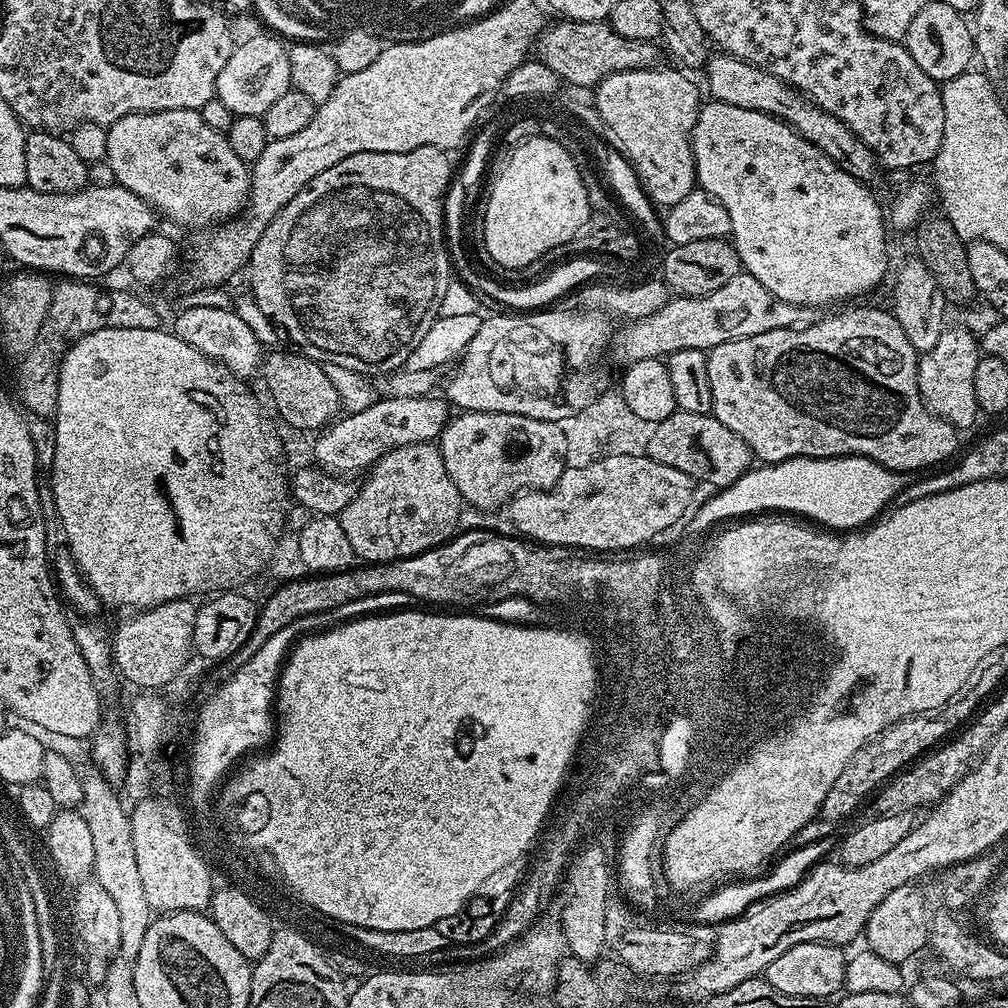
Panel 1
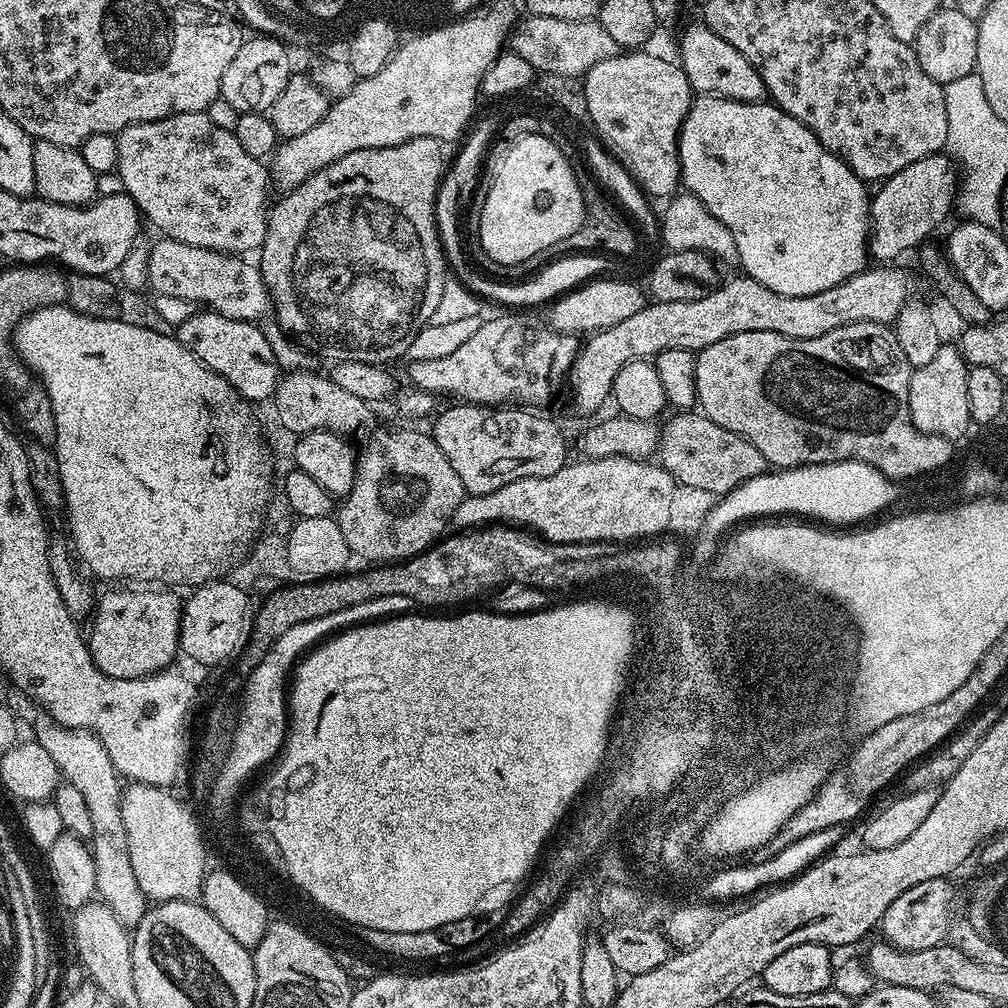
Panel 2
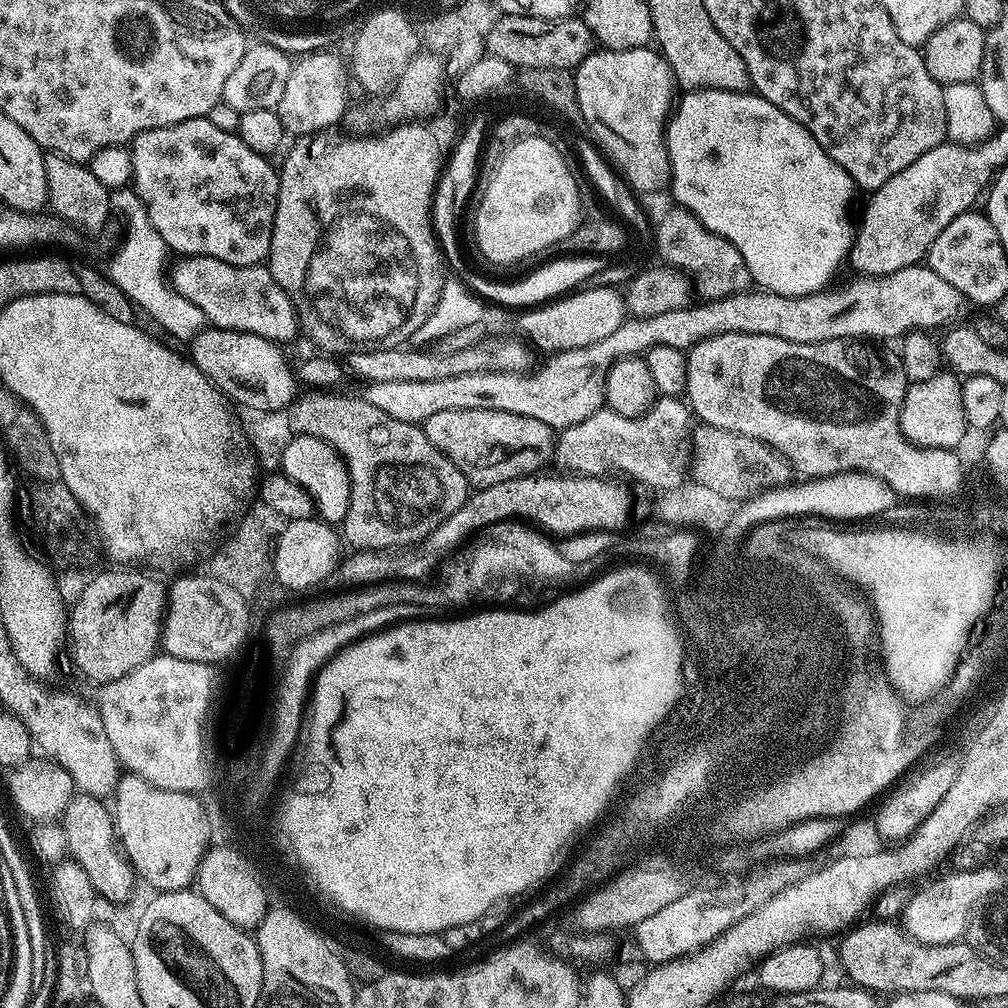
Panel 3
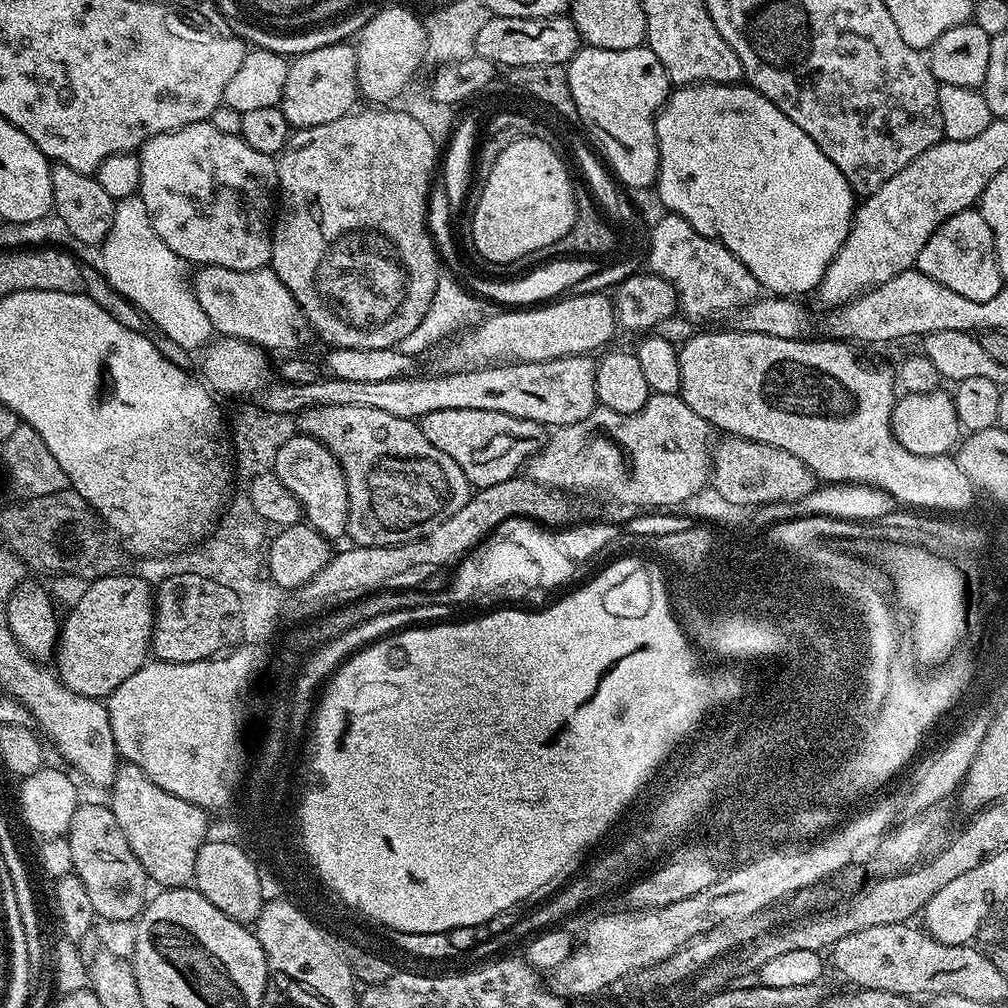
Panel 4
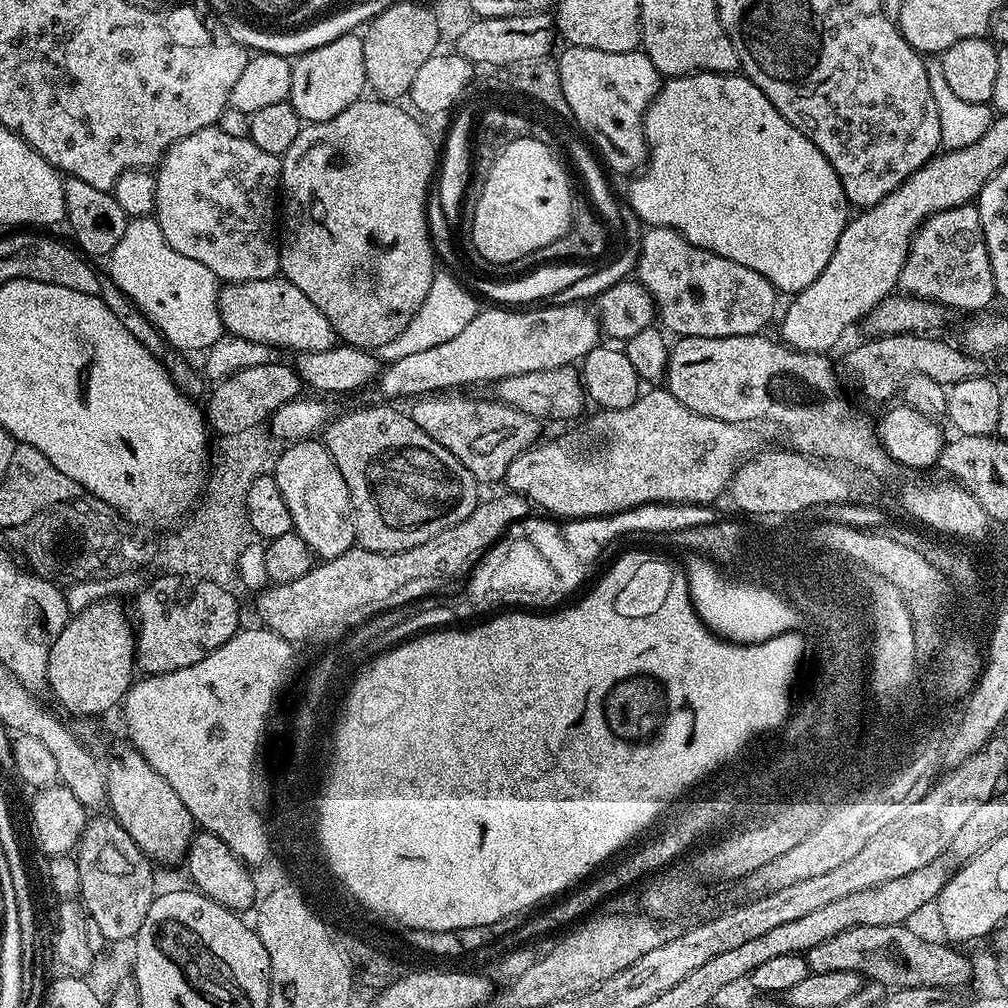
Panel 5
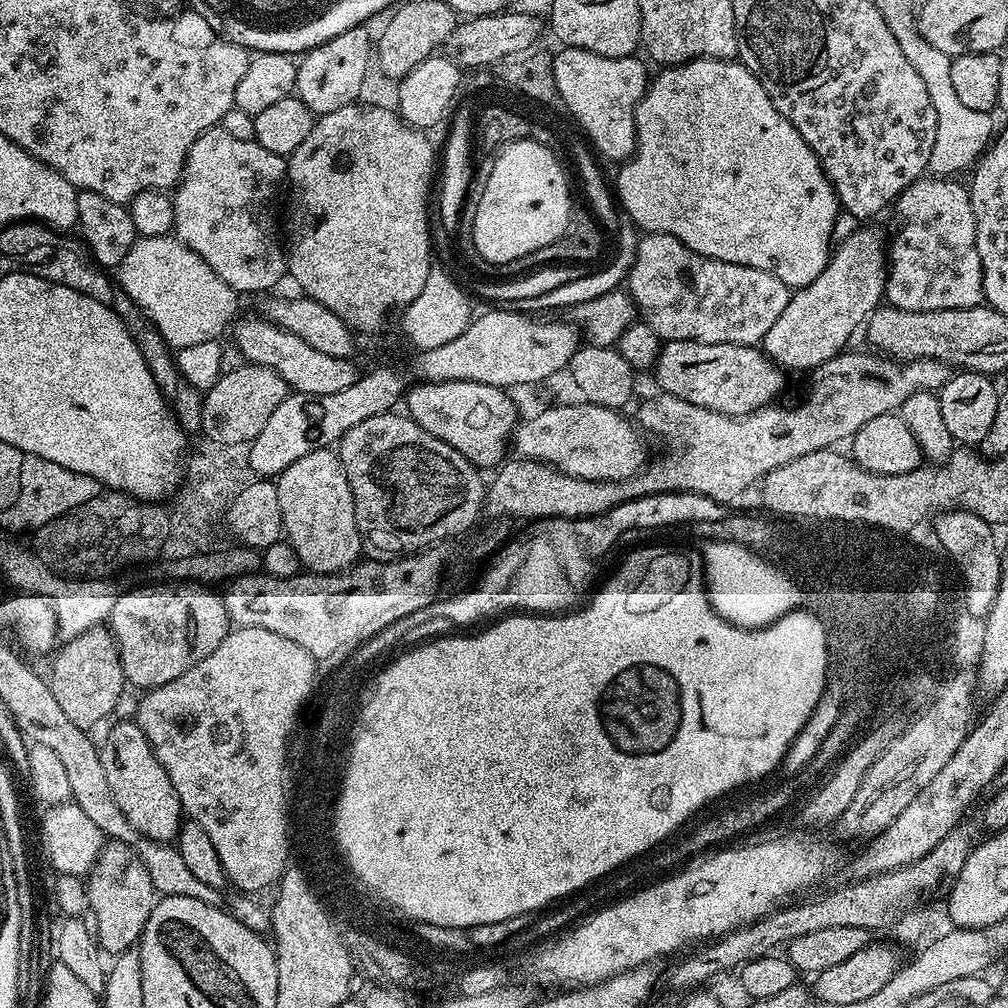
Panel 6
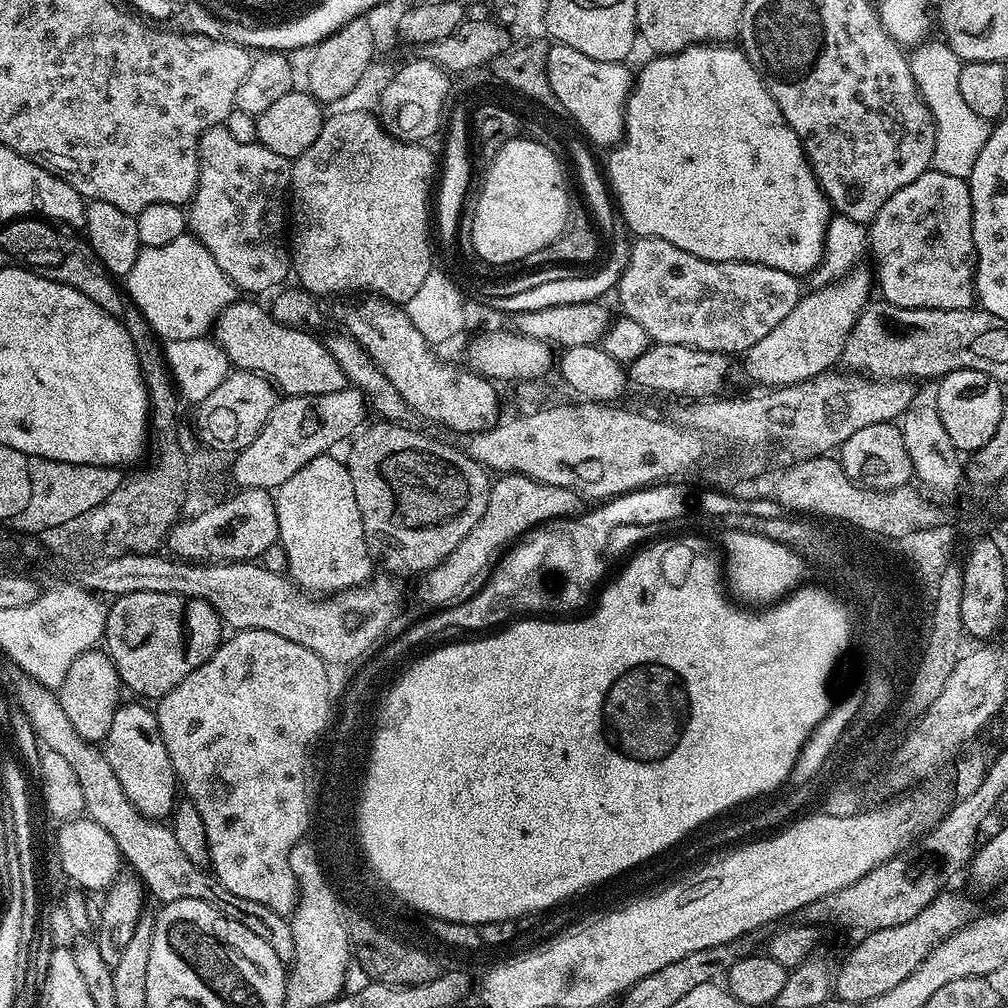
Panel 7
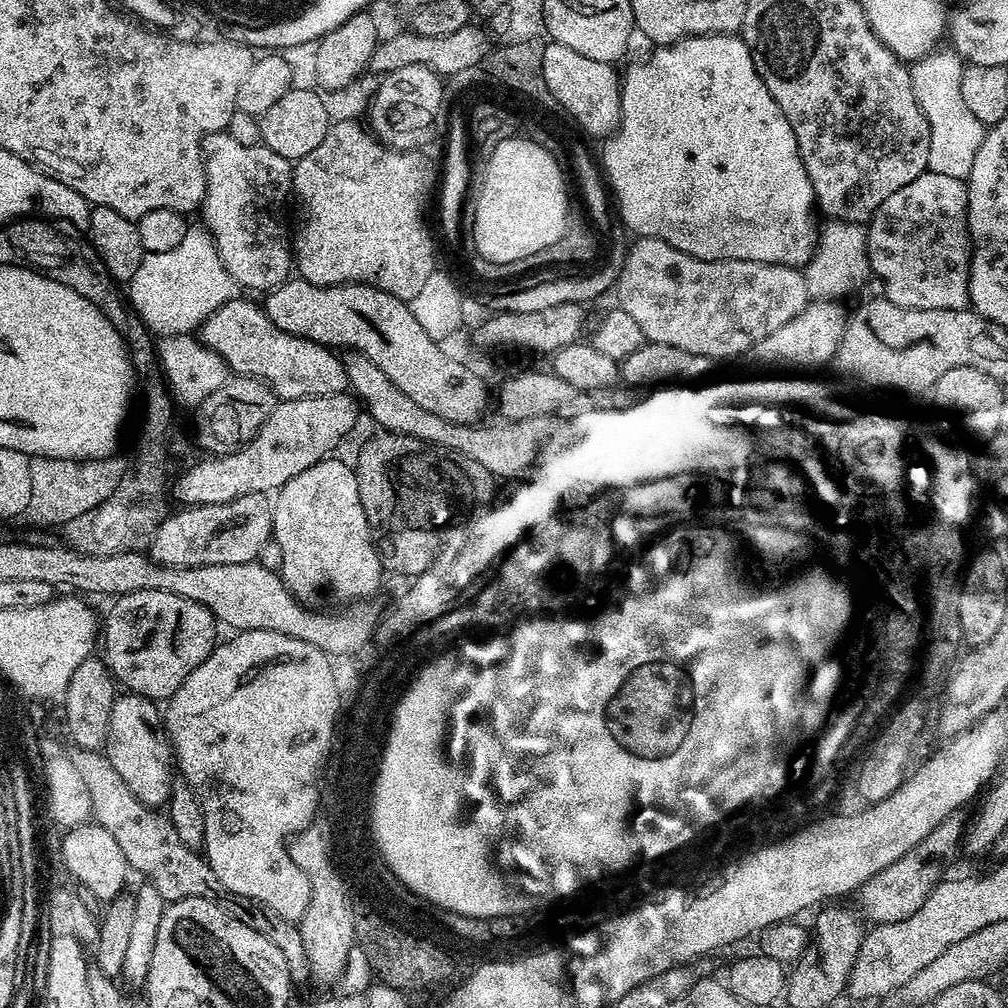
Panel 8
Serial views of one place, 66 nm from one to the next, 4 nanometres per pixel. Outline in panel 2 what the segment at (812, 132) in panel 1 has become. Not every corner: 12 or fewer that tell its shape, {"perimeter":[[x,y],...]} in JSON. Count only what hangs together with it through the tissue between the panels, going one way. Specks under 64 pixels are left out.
{"perimeter":[[703,22],[680,36],[693,93],[759,104],[758,70]]}

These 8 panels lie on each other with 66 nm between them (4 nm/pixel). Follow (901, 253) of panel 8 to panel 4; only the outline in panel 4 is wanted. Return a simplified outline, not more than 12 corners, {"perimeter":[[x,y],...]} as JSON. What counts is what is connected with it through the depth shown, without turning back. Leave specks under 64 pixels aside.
{"perimeter":[[978,210],[942,222],[914,268],[990,302],[1006,284]]}

